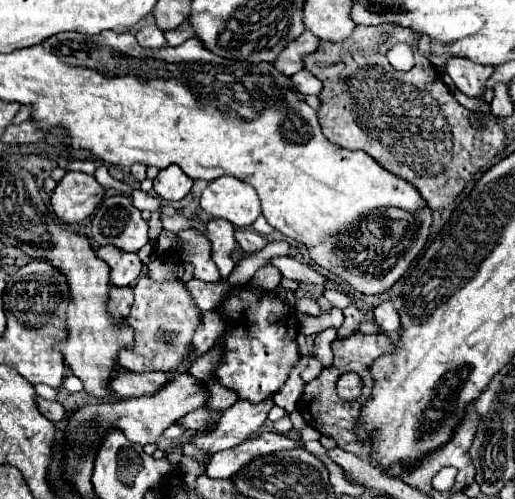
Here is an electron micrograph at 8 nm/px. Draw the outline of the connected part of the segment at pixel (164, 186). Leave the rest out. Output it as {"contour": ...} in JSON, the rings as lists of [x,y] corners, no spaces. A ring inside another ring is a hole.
{"contour":[[[177,165],[159,171],[159,175],[153,181],[155,193],[165,201],[181,201],[191,191],[191,187],[193,187],[193,179],[185,177],[185,173],[177,169]]]}

